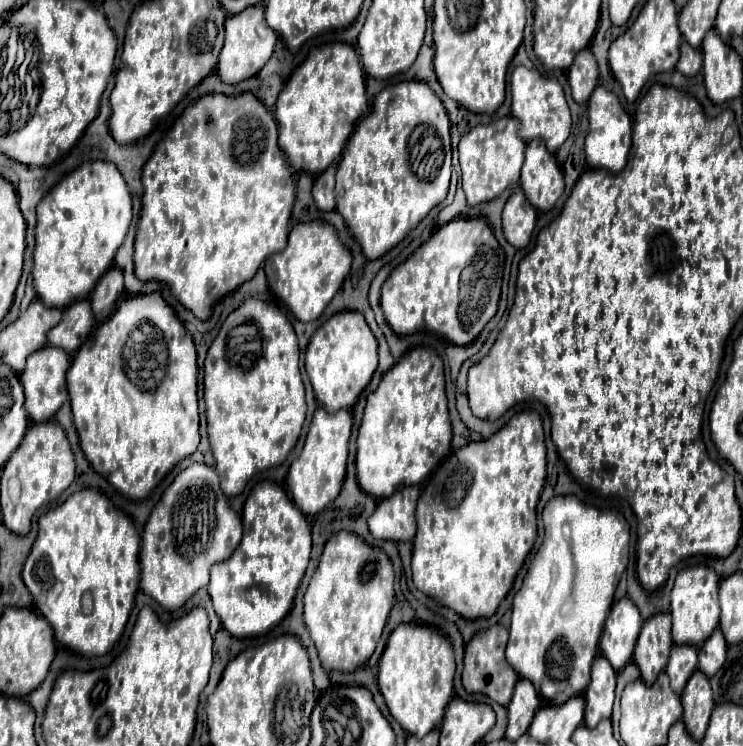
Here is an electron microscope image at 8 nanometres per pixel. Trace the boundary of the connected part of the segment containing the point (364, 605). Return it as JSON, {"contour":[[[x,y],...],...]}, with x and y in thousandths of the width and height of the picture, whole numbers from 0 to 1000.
{"contour":[[[458,710],[436,729],[428,761],[409,796],[409,834],[439,898],[476,898],[490,893],[501,879],[506,861],[520,839],[520,828],[530,810],[530,764],[517,737],[495,732],[476,713]]]}

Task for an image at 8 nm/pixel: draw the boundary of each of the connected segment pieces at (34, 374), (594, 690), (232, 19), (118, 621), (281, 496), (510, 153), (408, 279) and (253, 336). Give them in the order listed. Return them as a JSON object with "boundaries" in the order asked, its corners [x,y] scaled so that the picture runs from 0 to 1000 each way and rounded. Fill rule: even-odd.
{"boundaries":[[[[54,466],[43,477],[38,477],[38,488],[32,499],[27,499],[27,512],[32,517],[32,531],[35,531],[35,552],[40,563],[46,566],[62,566],[70,563],[75,550],[92,536],[92,523],[89,523],[89,499],[94,493],[94,475],[86,472],[83,466]]],[[[805,879],[797,890],[797,912],[786,928],[789,938],[786,971],[791,976],[802,976],[808,965],[824,960],[826,922],[829,922],[829,898],[824,895],[816,879]]],[[[353,5],[334,8],[323,19],[307,21],[301,29],[301,40],[304,40],[304,51],[301,51],[301,64],[296,70],[291,94],[293,94],[293,102],[304,113],[320,113],[350,97],[350,91],[363,80],[374,48],[371,48],[371,43],[366,43],[366,38],[361,38],[361,32],[355,27]]],[[[113,654],[108,660],[100,660],[89,673],[83,673],[81,678],[70,681],[67,686],[62,686],[54,697],[51,697],[51,718],[46,724],[46,732],[35,748],[35,756],[32,756],[32,783],[35,788],[40,791],[43,802],[46,802],[46,812],[51,815],[51,820],[70,836],[73,842],[73,853],[81,863],[86,863],[89,869],[110,877],[110,879],[140,879],[153,863],[156,858],[162,855],[167,839],[170,839],[170,831],[175,826],[175,818],[178,818],[178,810],[180,810],[180,799],[183,799],[183,791],[186,791],[186,777],[188,777],[188,761],[183,756],[186,751],[186,743],[188,743],[188,716],[180,705],[180,700],[162,684],[153,681],[153,676],[135,660],[135,657],[127,657],[127,654]]],[[[350,646],[339,654],[326,684],[326,702],[328,718],[320,735],[312,740],[307,751],[301,751],[299,756],[288,756],[283,764],[280,796],[285,802],[293,828],[299,831],[299,839],[318,855],[336,855],[361,847],[361,842],[371,839],[388,823],[401,783],[415,759],[420,727],[415,697],[393,676],[393,668],[385,662],[385,657],[369,646]]],[[[678,155],[662,166],[641,169],[619,185],[619,228],[622,228],[622,252],[630,268],[630,276],[657,271],[678,257],[684,249],[692,249],[700,239],[700,225],[705,220],[708,190],[700,182],[700,161],[694,155]]],[[[651,290],[611,292],[592,303],[514,383],[514,416],[533,448],[568,440],[592,445],[608,461],[633,461],[670,416],[678,335]],[[649,332],[649,343],[646,343]]],[[[336,399],[307,421],[277,475],[275,539],[280,592],[304,665],[323,662],[342,633],[382,619],[406,579],[412,560],[412,536],[401,491],[401,453],[393,434],[371,410],[363,410],[361,405],[353,405],[347,399]]]]}

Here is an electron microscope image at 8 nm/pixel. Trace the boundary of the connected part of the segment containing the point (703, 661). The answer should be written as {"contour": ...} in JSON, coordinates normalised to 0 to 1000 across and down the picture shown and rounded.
{"contour":[[[964,842],[958,853],[939,871],[939,898],[950,906],[961,906],[977,885],[977,858]]]}

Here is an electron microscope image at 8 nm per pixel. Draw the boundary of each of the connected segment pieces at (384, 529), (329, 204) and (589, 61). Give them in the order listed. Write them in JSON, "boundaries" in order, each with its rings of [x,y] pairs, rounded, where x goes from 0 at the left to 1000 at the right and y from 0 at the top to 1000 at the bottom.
{"boundaries":[[[[546,653],[536,660],[530,660],[528,665],[517,668],[509,673],[506,686],[495,694],[495,708],[498,716],[503,721],[517,721],[517,724],[530,724],[530,727],[552,727],[560,716],[560,678],[565,666],[565,655],[563,653]]],[[[452,220],[439,225],[433,233],[423,239],[423,268],[431,282],[450,282],[452,279],[452,265],[450,265],[450,233],[452,233]]],[[[786,64],[775,72],[775,80],[770,83],[770,91],[764,94],[764,107],[770,118],[770,131],[781,139],[791,137],[797,118],[805,113],[805,88],[799,72]]]]}

